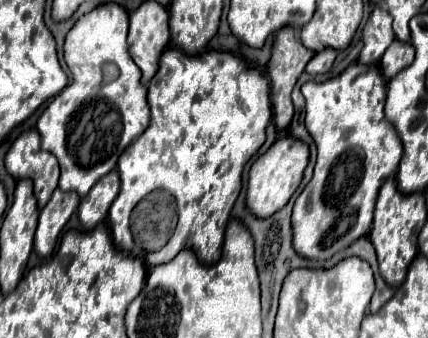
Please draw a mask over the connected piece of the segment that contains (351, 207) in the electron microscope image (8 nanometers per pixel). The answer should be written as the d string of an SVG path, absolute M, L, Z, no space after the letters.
M353 63L333 79L321 83L303 83L301 93L307 101L305 125L317 143L317 163L313 179L307 183L293 207L293 247L303 257L325 261L339 249L367 235L373 221L377 189L383 179L397 173L399 161L403 157L403 147L401 137L397 135L397 131L393 131L393 125L383 115L387 83L377 65Z

